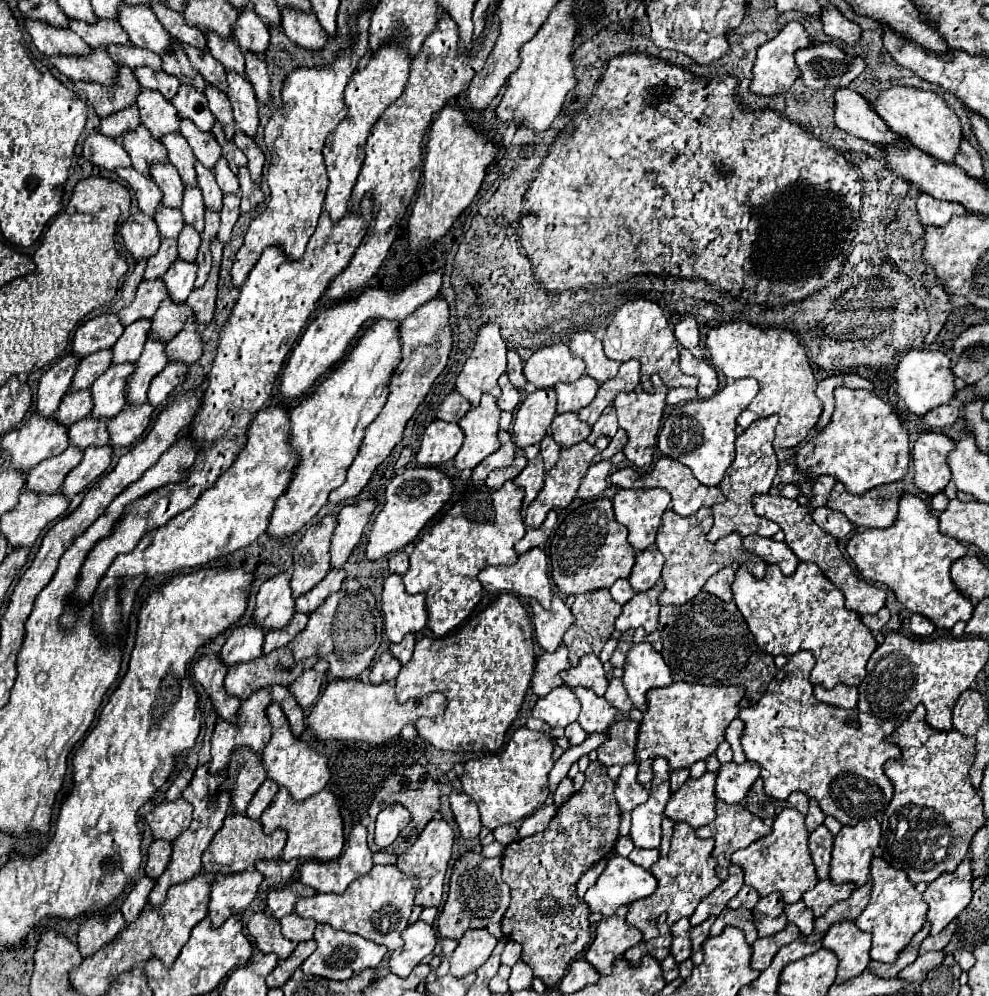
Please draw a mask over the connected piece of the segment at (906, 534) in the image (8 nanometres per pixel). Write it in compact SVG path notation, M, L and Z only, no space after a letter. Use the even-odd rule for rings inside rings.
M903 494L899 500L897 520L889 528L857 532L845 548L861 576L889 586L901 604L905 604L911 612L927 616L935 622L935 626L951 628L955 622L967 622L971 618L973 604L957 592L949 578L951 564L965 556L967 550L955 538L939 532L937 518L929 514L929 508L921 498Z

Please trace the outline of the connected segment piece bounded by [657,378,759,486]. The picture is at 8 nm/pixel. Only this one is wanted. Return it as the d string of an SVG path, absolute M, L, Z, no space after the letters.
M743 378L737 382L727 384L723 390L715 392L707 400L693 400L679 408L675 408L661 426L659 432L659 450L663 456L673 458L687 468L691 468L693 476L703 486L717 486L725 470L731 466L735 458L735 428L737 428L737 416L751 404L759 390L759 384L755 378Z

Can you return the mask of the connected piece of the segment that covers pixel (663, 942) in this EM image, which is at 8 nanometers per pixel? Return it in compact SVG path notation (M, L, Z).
M659 936L647 944L647 954L651 954L655 960L663 960L669 956L669 946L671 946L671 936Z

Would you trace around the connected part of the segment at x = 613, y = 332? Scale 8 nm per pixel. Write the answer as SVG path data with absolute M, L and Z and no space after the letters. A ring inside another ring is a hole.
M629 300L625 302L611 324L607 326L605 338L603 338L603 350L605 356L615 360L615 362L627 362L629 358L635 358L641 362L641 384L645 392L651 392L651 376L659 374L659 378L669 386L669 388L679 388L679 386L697 386L695 376L687 376L679 368L679 344L673 336L673 330L669 328L667 318L663 316L663 310L659 304L651 300Z

